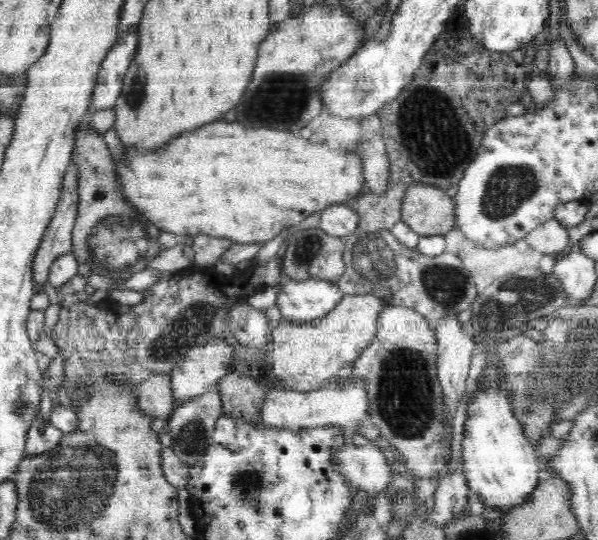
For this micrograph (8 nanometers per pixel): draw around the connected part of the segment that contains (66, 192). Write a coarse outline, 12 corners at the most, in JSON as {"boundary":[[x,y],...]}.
{"boundary":[[65,171],[55,213],[32,267],[43,293],[55,258],[73,249],[78,173]]}

